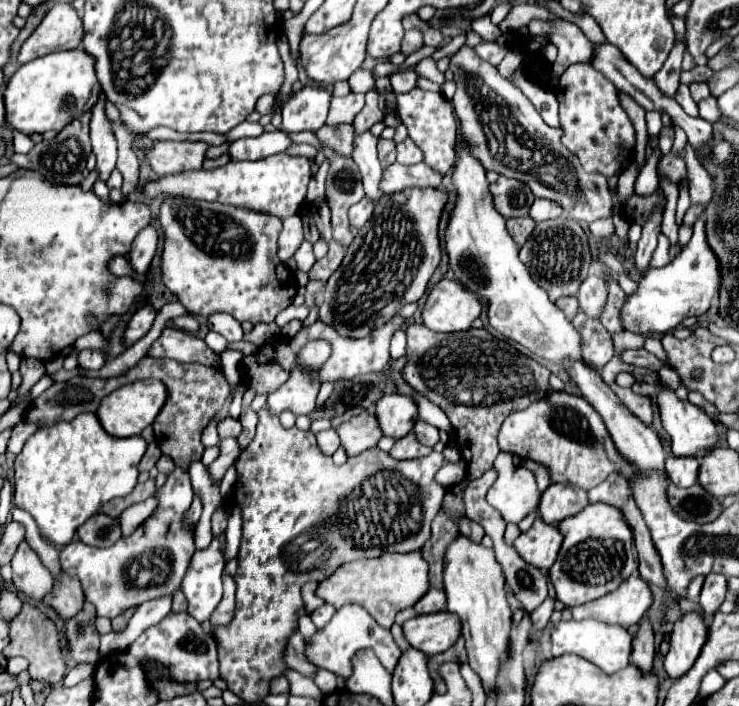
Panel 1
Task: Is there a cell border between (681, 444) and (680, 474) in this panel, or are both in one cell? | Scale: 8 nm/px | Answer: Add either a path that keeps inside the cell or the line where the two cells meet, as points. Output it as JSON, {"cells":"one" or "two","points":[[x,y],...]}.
{"cells":"two","points":[[669,453],[676,455],[676,457],[689,456],[693,458],[700,458]]}

